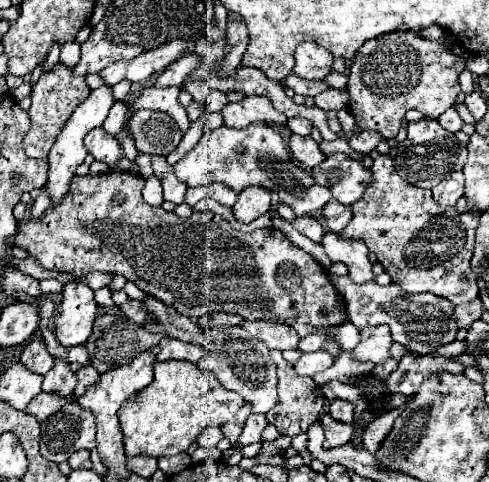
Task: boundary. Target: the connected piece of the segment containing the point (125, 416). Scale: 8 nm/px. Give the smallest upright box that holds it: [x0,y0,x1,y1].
[120,360,244,456]

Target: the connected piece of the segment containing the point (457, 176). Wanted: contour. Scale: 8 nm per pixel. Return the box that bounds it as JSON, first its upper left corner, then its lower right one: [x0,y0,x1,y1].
[432,172,464,208]

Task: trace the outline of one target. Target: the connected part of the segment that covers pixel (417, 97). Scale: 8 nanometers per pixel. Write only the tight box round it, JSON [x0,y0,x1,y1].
[348,32,464,140]

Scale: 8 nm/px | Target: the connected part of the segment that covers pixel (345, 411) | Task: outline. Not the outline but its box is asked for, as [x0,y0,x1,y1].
[330,398,356,424]

